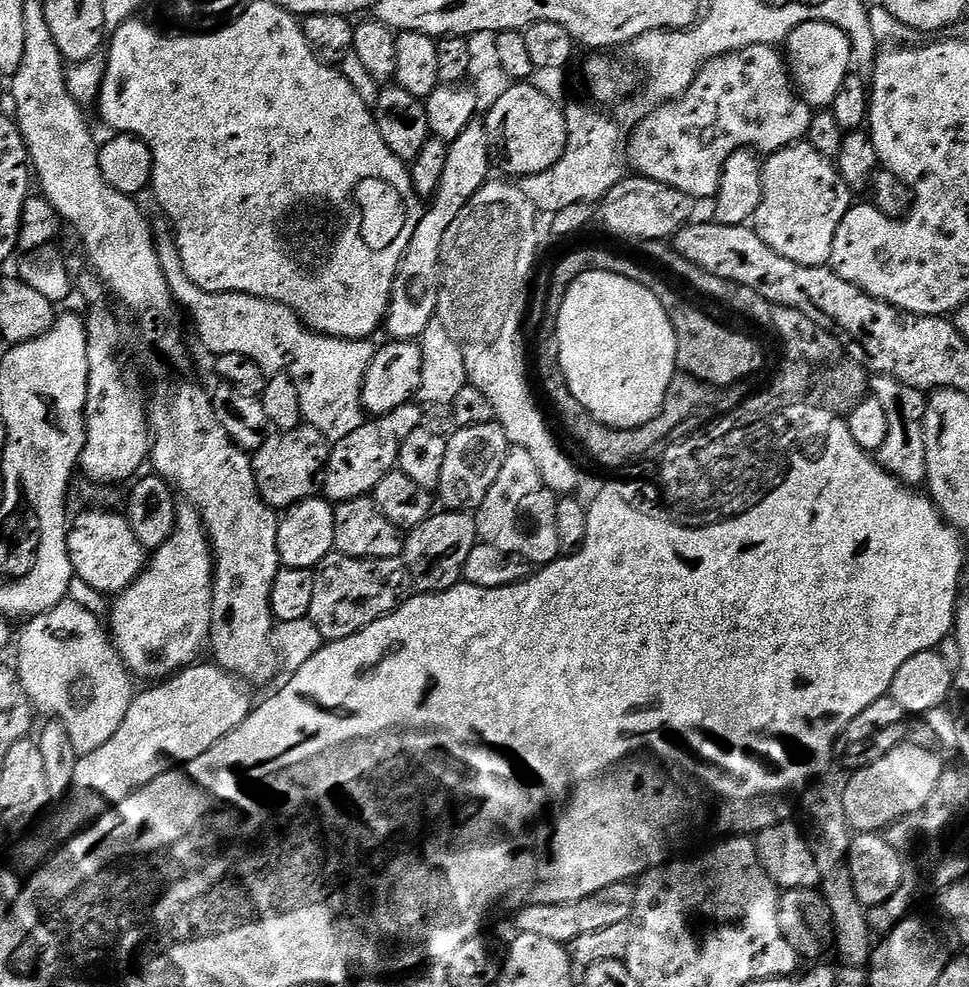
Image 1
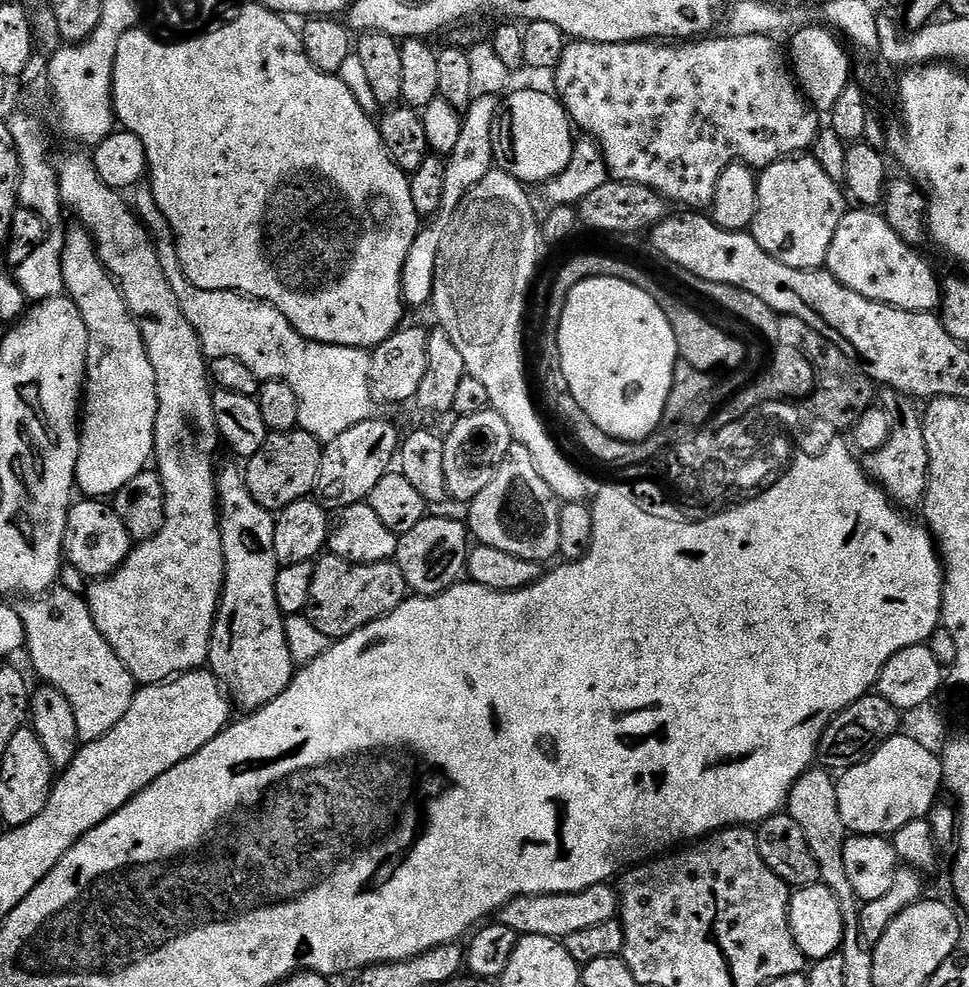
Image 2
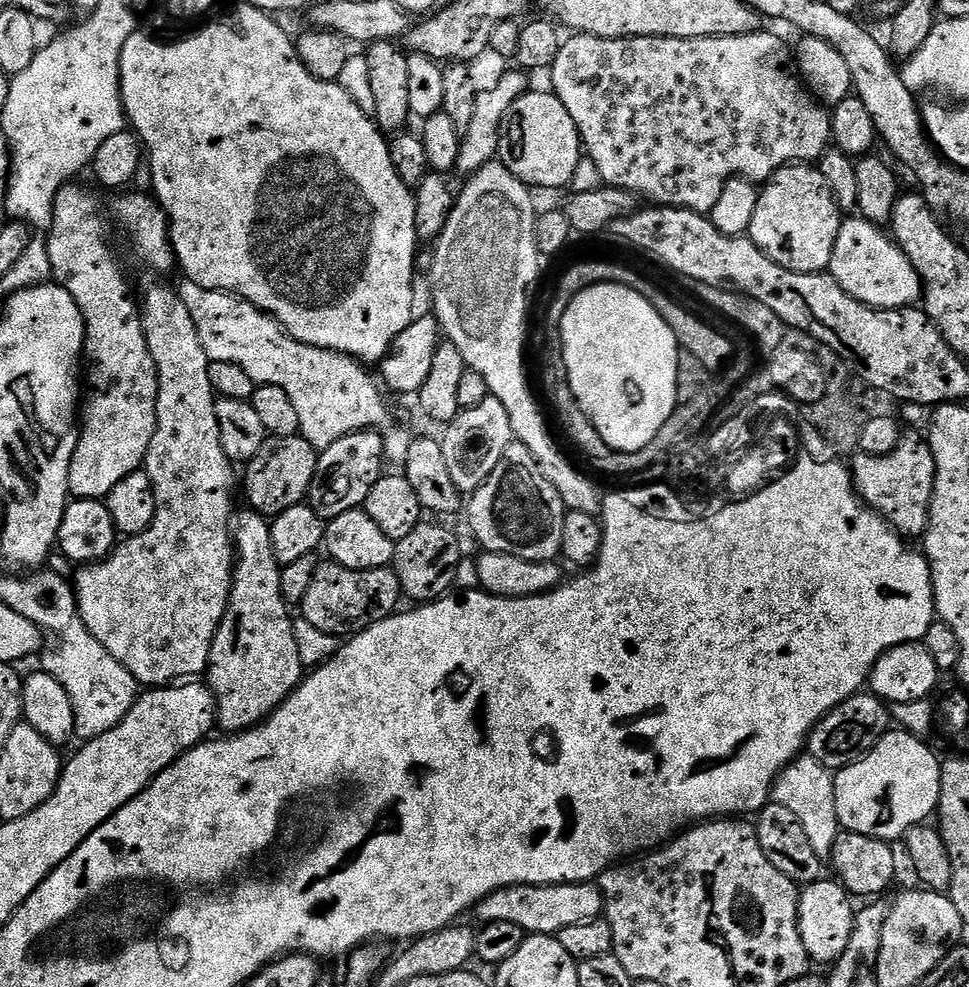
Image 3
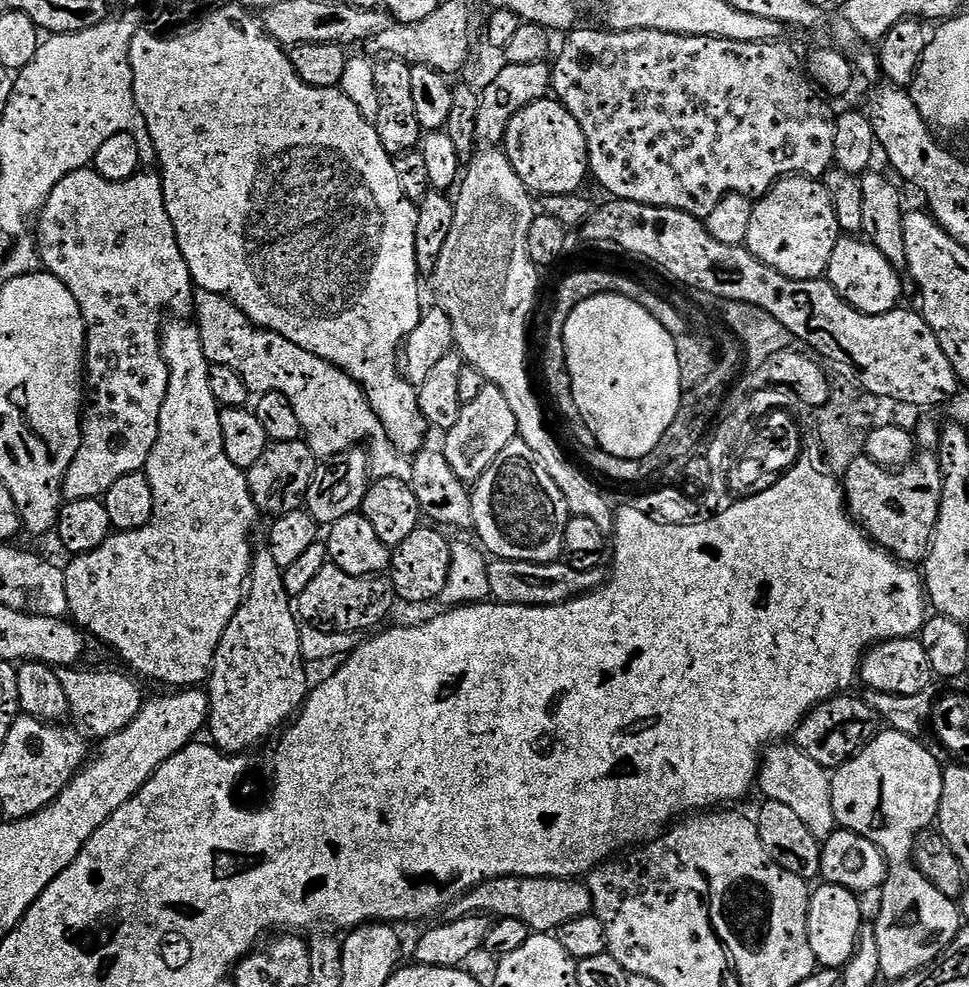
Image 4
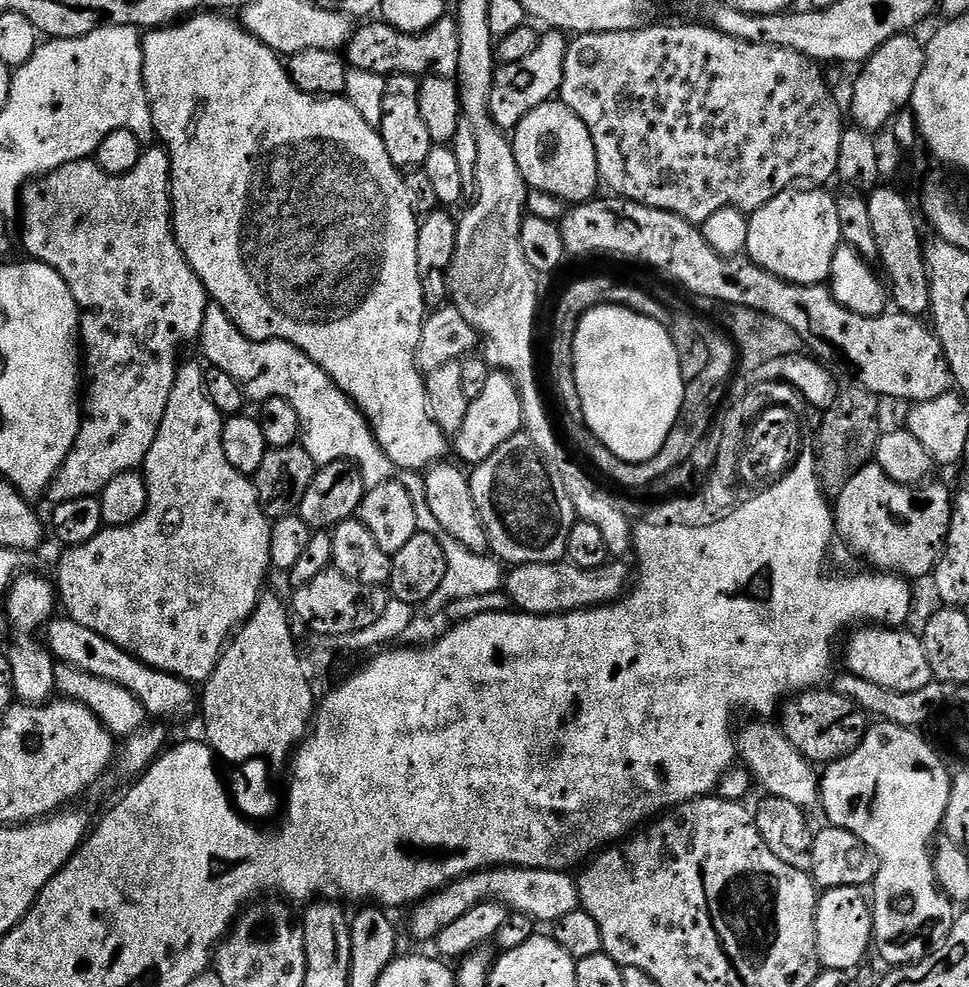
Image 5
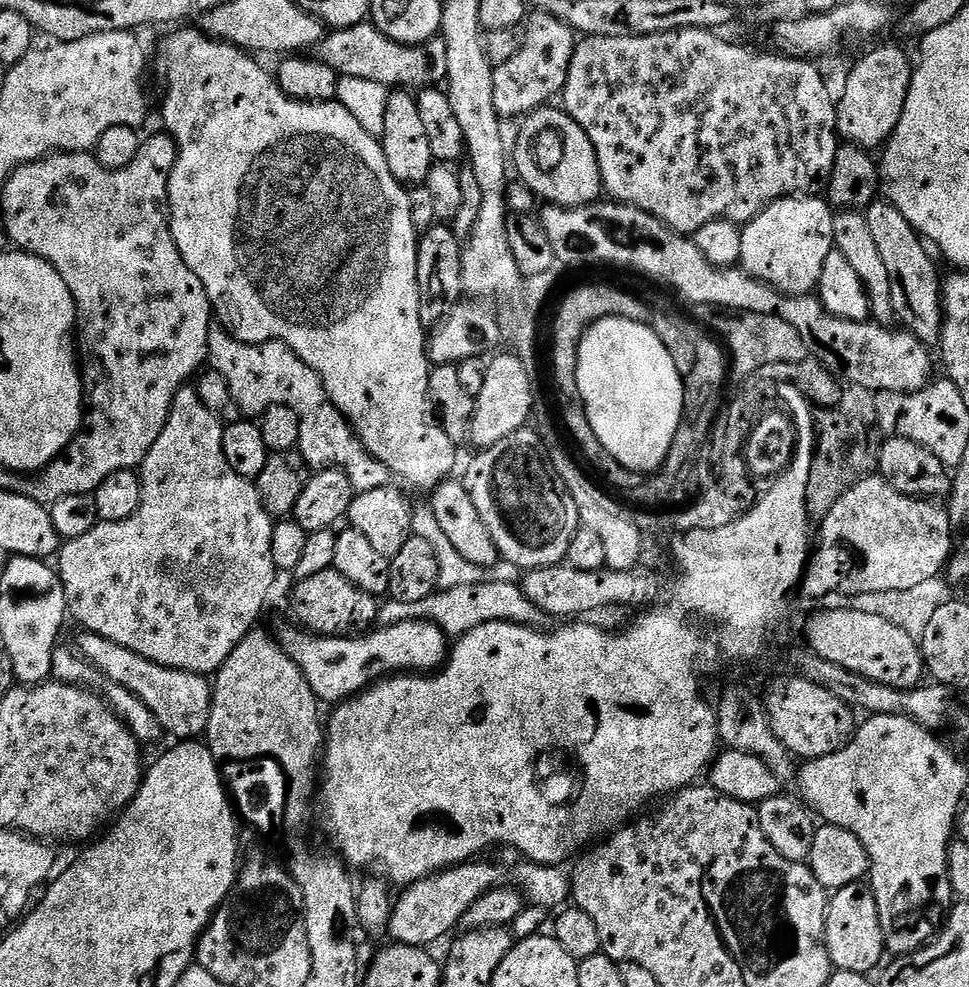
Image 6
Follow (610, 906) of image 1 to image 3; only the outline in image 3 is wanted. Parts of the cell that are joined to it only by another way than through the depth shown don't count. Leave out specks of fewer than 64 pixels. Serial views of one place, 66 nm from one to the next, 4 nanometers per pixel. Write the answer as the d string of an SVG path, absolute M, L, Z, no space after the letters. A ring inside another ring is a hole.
M574 882L573 884L512 884L492 892L478 902L474 915L481 925L490 922L510 922L522 926L526 934L534 936L556 936L566 926L578 926L578 922L590 922L604 915L604 895L596 882Z

